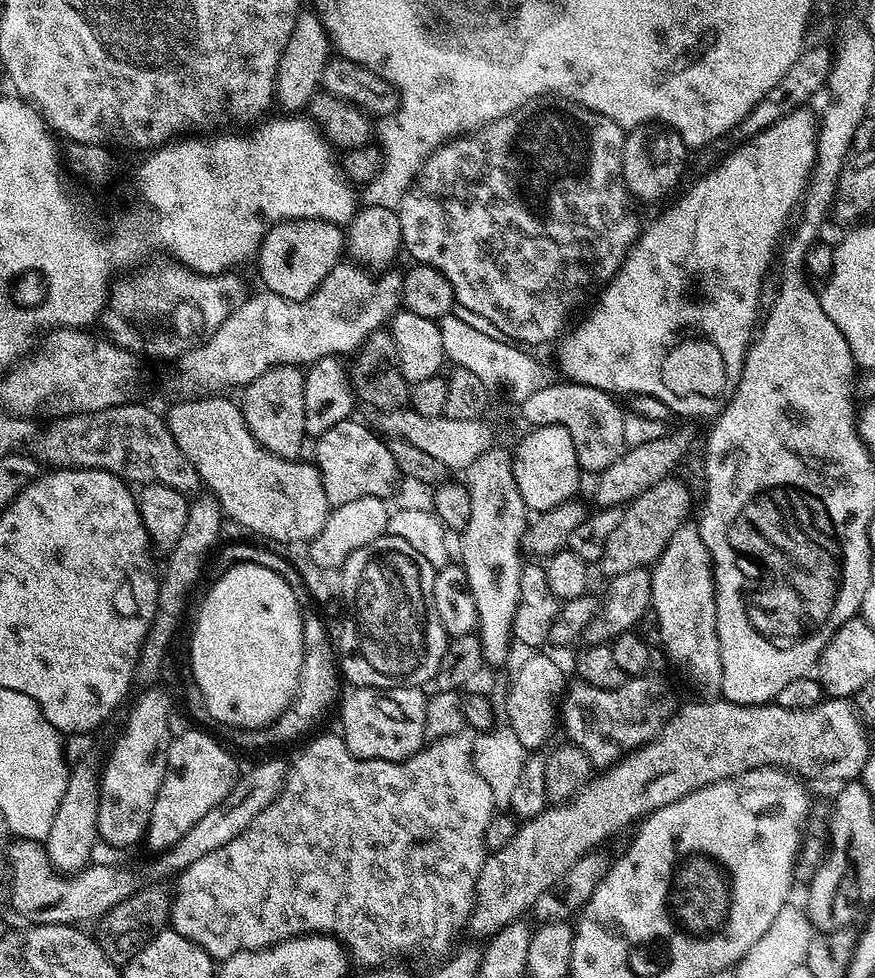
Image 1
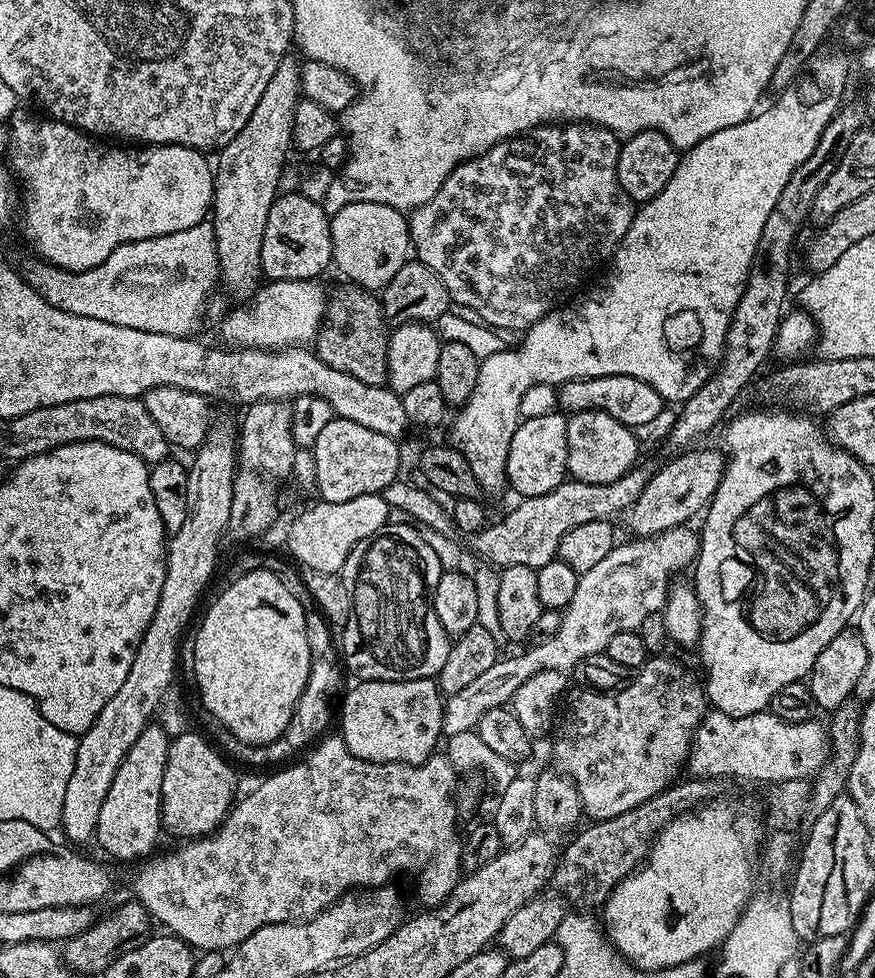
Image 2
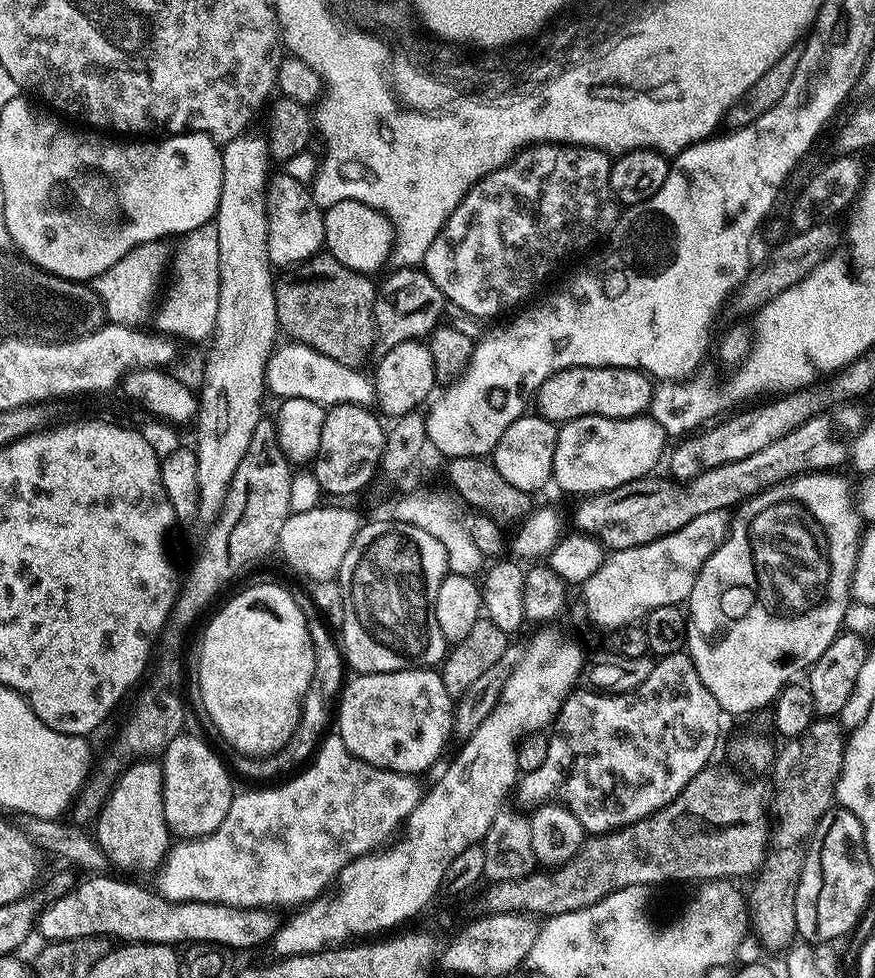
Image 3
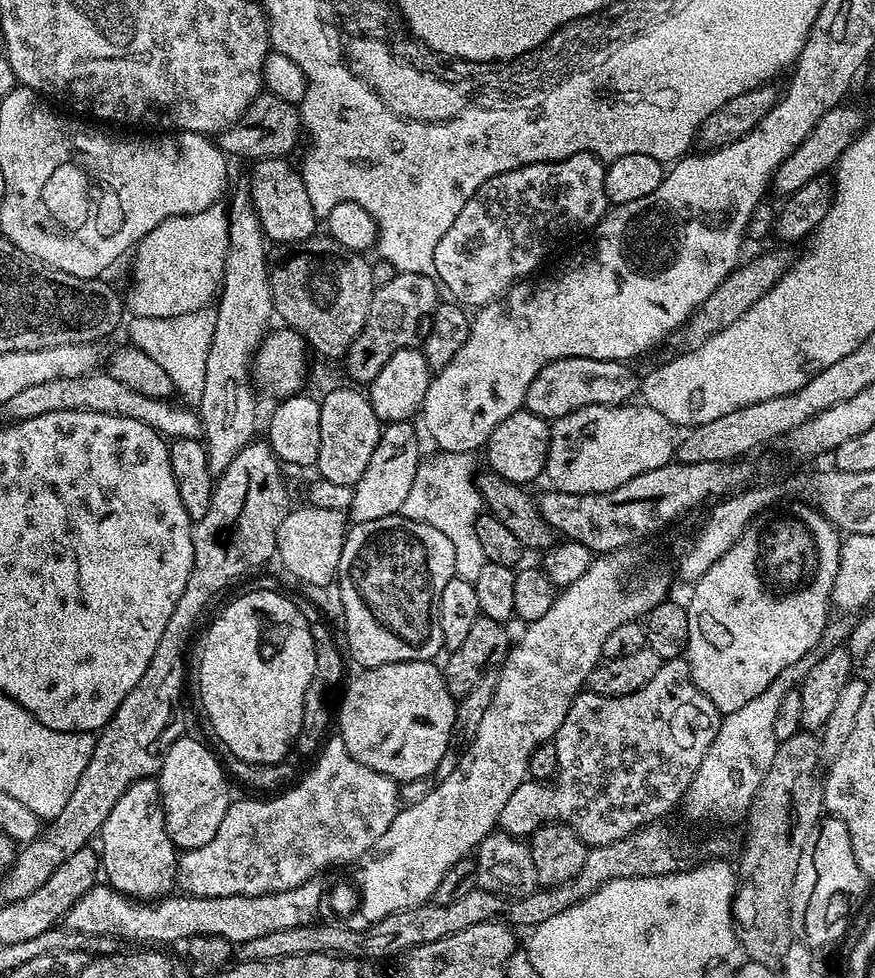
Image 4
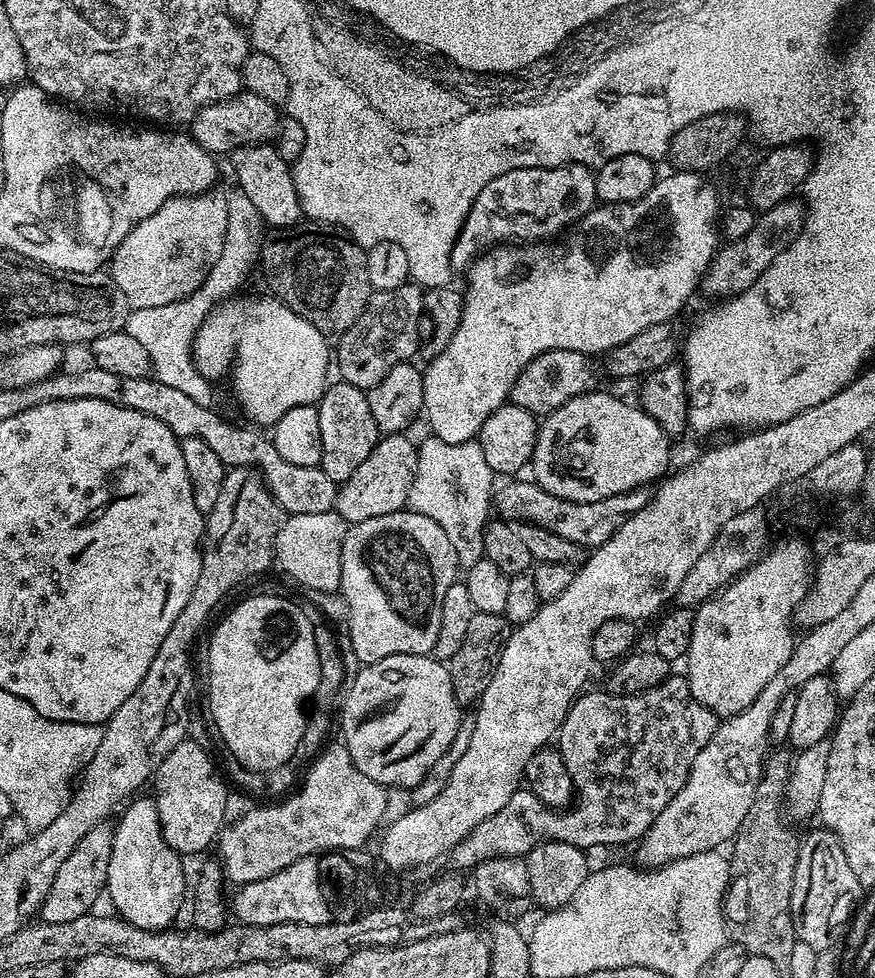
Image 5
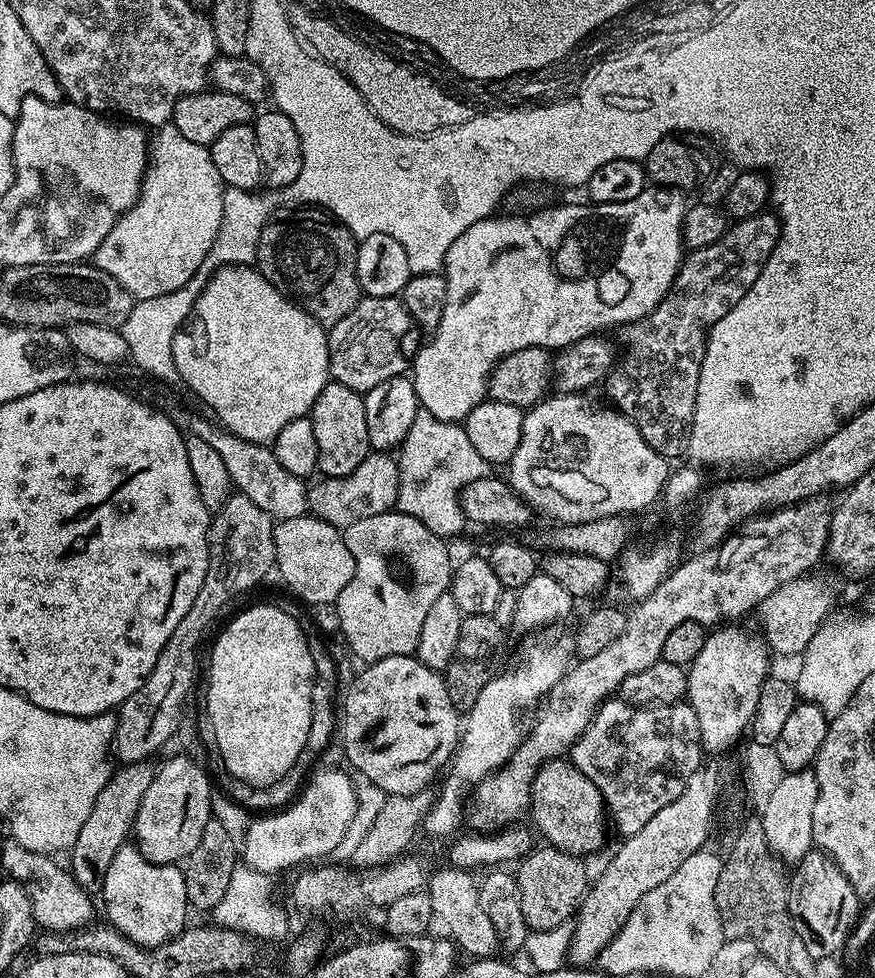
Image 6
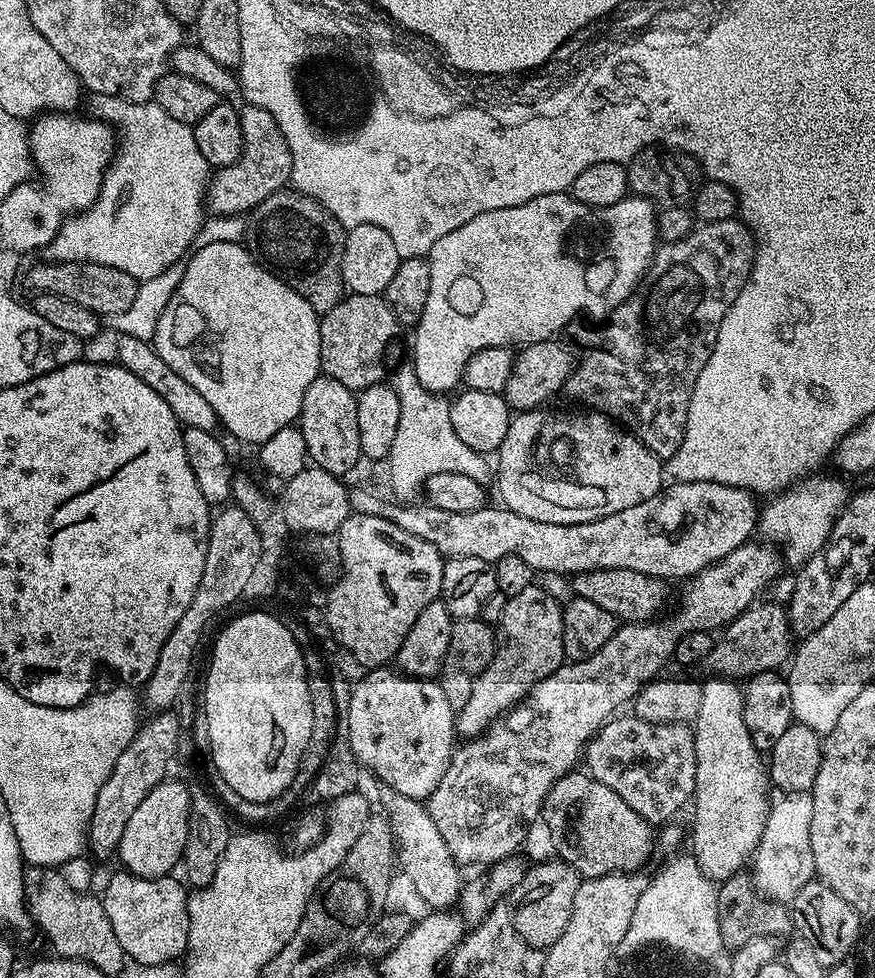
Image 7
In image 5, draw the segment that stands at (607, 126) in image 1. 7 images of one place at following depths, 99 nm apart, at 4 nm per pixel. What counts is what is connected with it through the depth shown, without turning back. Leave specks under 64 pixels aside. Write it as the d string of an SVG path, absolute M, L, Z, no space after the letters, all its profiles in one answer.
M565 164L563 168L519 168L498 174L474 198L470 214L452 247L452 267L466 270L476 257L497 244L523 246L548 242L551 236L571 229L577 220L597 207L596 173L584 164Z

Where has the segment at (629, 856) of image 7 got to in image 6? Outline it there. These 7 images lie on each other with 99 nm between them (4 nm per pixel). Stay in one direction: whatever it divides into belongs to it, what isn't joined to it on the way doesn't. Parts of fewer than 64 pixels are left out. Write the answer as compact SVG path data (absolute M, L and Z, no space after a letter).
M556 757L539 768L531 784L528 814L537 828L535 831L540 832L551 847L563 852L587 856L604 840L606 809L601 792L569 759Z

